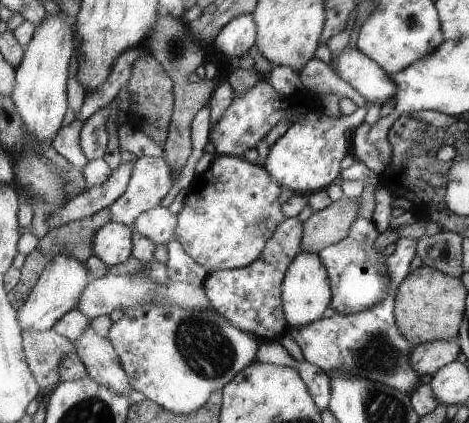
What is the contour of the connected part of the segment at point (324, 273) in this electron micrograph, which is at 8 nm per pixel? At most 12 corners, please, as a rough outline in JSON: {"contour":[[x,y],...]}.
{"contour":[[318,253],[289,266],[283,301],[289,328],[331,308],[331,276]]}

